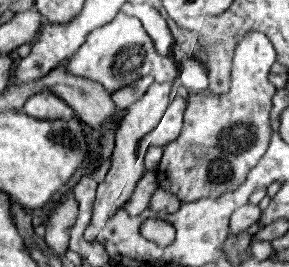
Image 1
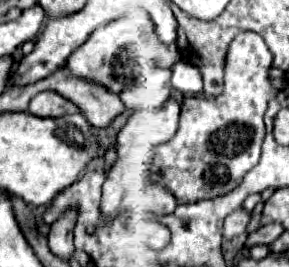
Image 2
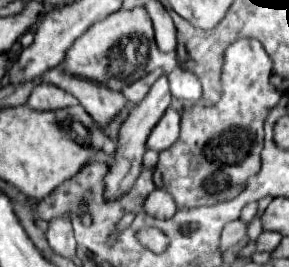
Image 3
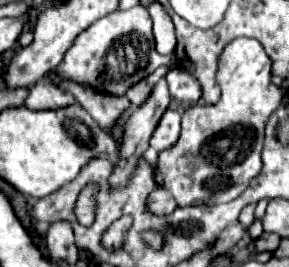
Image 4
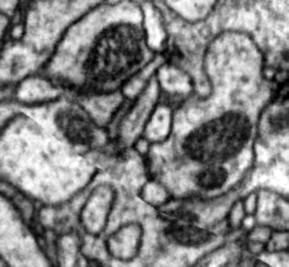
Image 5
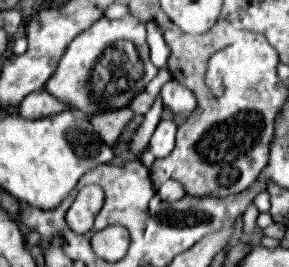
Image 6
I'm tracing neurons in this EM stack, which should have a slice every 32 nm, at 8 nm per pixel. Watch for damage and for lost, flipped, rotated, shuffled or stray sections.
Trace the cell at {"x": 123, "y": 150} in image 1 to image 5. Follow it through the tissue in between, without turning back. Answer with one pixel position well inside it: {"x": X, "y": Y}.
{"x": 131, "y": 128}

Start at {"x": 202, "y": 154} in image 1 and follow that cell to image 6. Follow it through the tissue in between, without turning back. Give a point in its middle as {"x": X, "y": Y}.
{"x": 226, "y": 145}

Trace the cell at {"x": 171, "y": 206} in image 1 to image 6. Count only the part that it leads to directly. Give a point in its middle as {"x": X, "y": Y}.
{"x": 170, "y": 190}

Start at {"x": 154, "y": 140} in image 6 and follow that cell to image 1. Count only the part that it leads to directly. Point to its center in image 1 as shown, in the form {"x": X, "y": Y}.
{"x": 166, "y": 128}

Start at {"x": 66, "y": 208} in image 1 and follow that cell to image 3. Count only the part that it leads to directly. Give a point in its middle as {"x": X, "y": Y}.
{"x": 60, "y": 239}

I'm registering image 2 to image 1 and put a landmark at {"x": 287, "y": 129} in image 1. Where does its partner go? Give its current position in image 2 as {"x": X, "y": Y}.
{"x": 282, "y": 131}

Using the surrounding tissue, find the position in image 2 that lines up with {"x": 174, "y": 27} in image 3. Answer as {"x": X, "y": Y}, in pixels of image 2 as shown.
{"x": 174, "y": 20}

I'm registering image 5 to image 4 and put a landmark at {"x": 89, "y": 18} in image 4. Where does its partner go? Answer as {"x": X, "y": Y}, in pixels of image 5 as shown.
{"x": 80, "y": 11}

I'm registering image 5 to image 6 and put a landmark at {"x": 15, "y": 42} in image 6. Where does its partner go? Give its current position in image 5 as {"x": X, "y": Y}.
{"x": 11, "y": 27}

